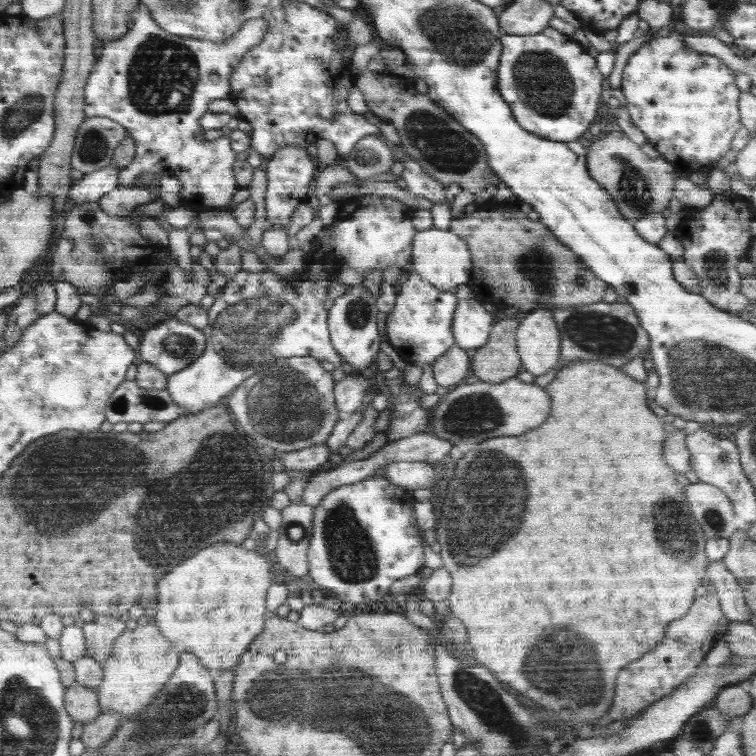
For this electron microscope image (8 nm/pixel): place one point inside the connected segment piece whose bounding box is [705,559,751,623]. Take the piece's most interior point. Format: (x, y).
(731, 597)

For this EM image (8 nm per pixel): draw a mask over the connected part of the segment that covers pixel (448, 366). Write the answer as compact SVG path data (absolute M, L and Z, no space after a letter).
M453 346L445 352L437 363L432 365L434 380L449 389L456 388L472 376L472 355L474 351L464 350L459 346Z

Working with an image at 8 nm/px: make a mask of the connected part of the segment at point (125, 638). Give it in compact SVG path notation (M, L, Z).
M142 621L136 628L126 629L116 638L112 657L105 665L104 682L99 687L102 711L116 711L123 718L140 715L170 680L172 672L178 666L178 660L178 648L168 642L152 622Z

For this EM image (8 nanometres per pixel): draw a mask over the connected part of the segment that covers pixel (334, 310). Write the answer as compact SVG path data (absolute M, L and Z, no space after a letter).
M362 283L348 285L348 292L336 298L334 306L327 311L327 325L334 350L343 358L346 366L356 372L366 370L380 352L380 333L376 321L379 307L376 300Z

